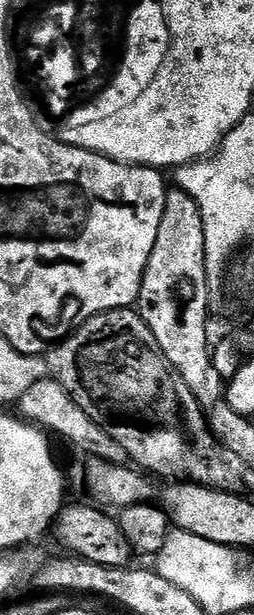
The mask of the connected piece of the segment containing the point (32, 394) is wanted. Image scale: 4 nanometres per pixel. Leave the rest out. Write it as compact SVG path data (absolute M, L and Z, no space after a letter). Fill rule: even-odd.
M44 378L33 382L33 386L29 386L25 394L21 394L17 402L18 408L18 415L28 424L42 428L52 437L60 436L61 439L68 440L73 447L88 452L96 461L104 464L126 465L128 463L125 450L121 450L121 446L117 446L117 442L113 442L113 438L109 438L109 434L105 434L105 430L101 430L101 426L97 426L97 422L93 422L93 418L89 418L89 414L85 414L85 410L81 410L77 402L73 402L73 398L69 398L67 391L56 380Z

